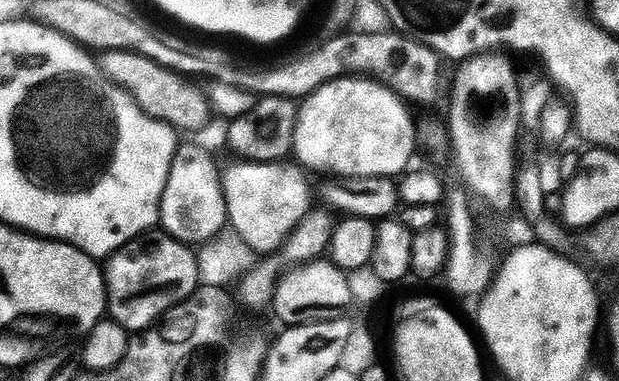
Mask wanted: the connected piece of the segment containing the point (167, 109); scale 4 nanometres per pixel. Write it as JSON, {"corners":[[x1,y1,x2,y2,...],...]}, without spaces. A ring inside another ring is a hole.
{"corners":[[101,52,98,64,111,81,133,97,143,113,171,125,177,131,191,127,192,121,188,118,188,113,190,116,196,117,196,121,200,125,207,123,208,116,213,116,214,110,203,88,195,89,191,85,193,82,187,76,166,71,158,62,154,62,150,58,130,52]]}

